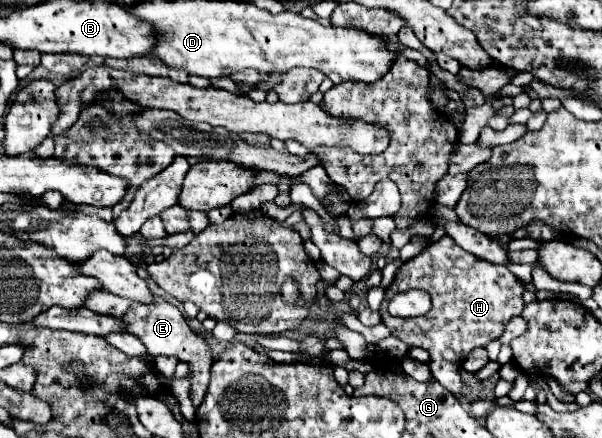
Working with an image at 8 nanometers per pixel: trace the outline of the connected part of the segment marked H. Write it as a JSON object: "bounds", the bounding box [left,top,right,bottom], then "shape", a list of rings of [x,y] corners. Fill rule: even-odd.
{"bounds":[381,236,525,394],"shape":[[[443,236],[441,240],[429,244],[419,256],[407,260],[397,272],[395,272],[395,280],[393,284],[385,290],[385,300],[381,304],[381,318],[383,324],[391,330],[391,334],[395,334],[395,338],[399,338],[401,342],[405,342],[407,346],[421,346],[423,350],[427,350],[431,354],[431,372],[435,376],[435,380],[439,384],[443,384],[449,392],[457,394],[461,390],[461,374],[459,374],[459,354],[463,352],[471,352],[475,346],[485,346],[491,340],[497,340],[503,330],[505,324],[513,318],[519,316],[523,310],[523,292],[525,286],[523,282],[509,272],[507,266],[501,264],[489,264],[485,260],[477,260],[477,256],[469,256],[469,252],[465,252],[463,248],[457,248],[457,244],[453,240],[449,240],[449,236]],[[421,288],[425,292],[431,294],[433,298],[433,308],[429,314],[425,316],[417,316],[417,318],[395,318],[387,312],[387,304],[389,300],[405,290],[415,290]]]}

